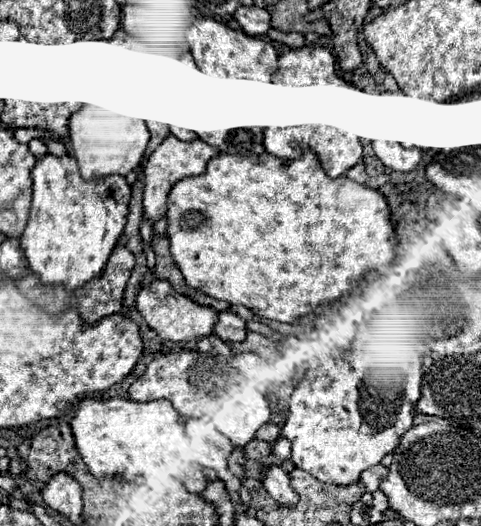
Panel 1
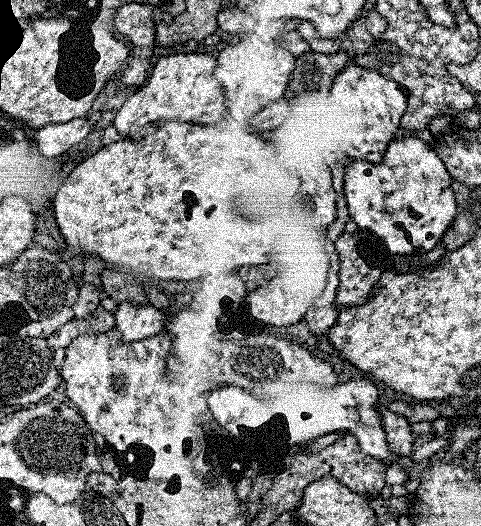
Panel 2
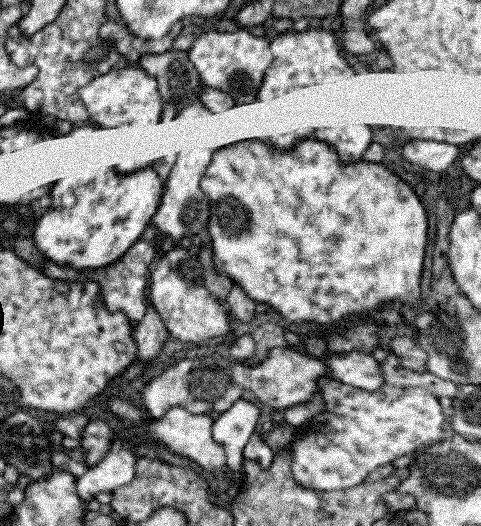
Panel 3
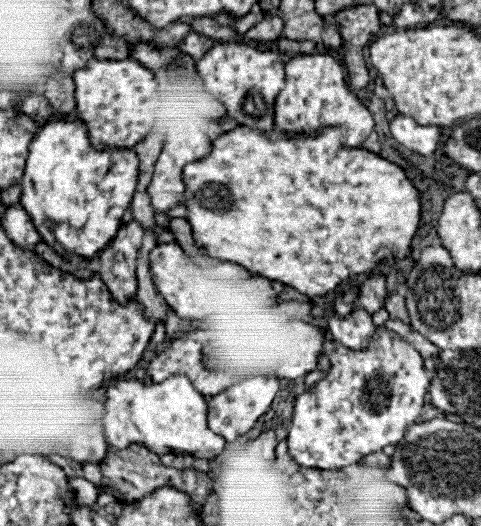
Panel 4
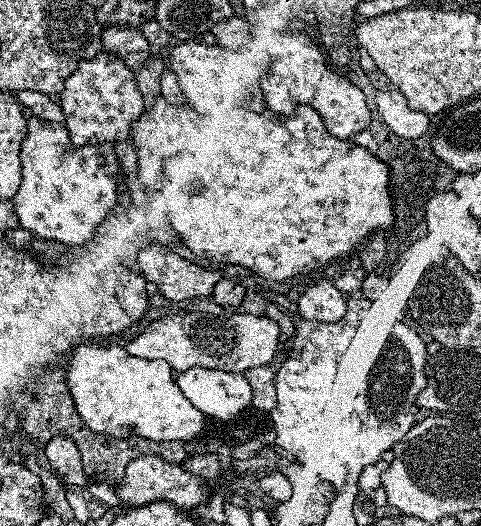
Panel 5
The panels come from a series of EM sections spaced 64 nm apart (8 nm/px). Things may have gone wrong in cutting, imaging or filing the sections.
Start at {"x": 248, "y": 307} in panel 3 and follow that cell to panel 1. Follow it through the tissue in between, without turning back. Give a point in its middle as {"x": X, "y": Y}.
{"x": 230, "y": 328}

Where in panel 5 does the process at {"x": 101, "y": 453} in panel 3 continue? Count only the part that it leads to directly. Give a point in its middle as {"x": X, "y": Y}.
{"x": 67, "y": 461}

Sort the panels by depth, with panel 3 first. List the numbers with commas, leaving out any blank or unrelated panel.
3, 2, 4, 1, 5

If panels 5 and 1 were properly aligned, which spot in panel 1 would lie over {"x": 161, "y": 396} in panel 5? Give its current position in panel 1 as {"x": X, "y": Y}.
{"x": 169, "y": 443}

